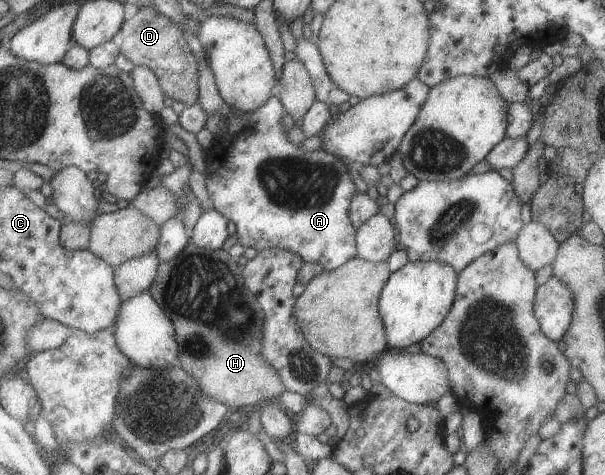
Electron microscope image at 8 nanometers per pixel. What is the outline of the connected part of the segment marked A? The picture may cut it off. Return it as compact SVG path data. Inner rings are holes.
M277 94L265 104L262 108L259 108L256 112L247 113L238 109L234 110L234 115L231 115L227 119L226 129L222 133L215 135L213 146L206 150L207 153L207 166L205 174L208 177L208 190L210 191L211 199L213 200L213 206L218 209L227 219L230 219L238 226L238 241L241 245L246 247L254 247L257 252L265 251L266 249L281 248L297 253L299 257L303 258L306 263L318 263L324 267L325 270L331 271L342 267L345 262L351 260L356 255L356 229L353 227L349 217L349 210L352 199L356 194L356 186L349 176L349 172L346 168L344 160L337 157L333 153L329 153L324 149L318 150L305 150L301 148L302 144L289 144L289 138L287 138L287 130L283 128L281 124L281 118L285 114L285 106L278 98Z

